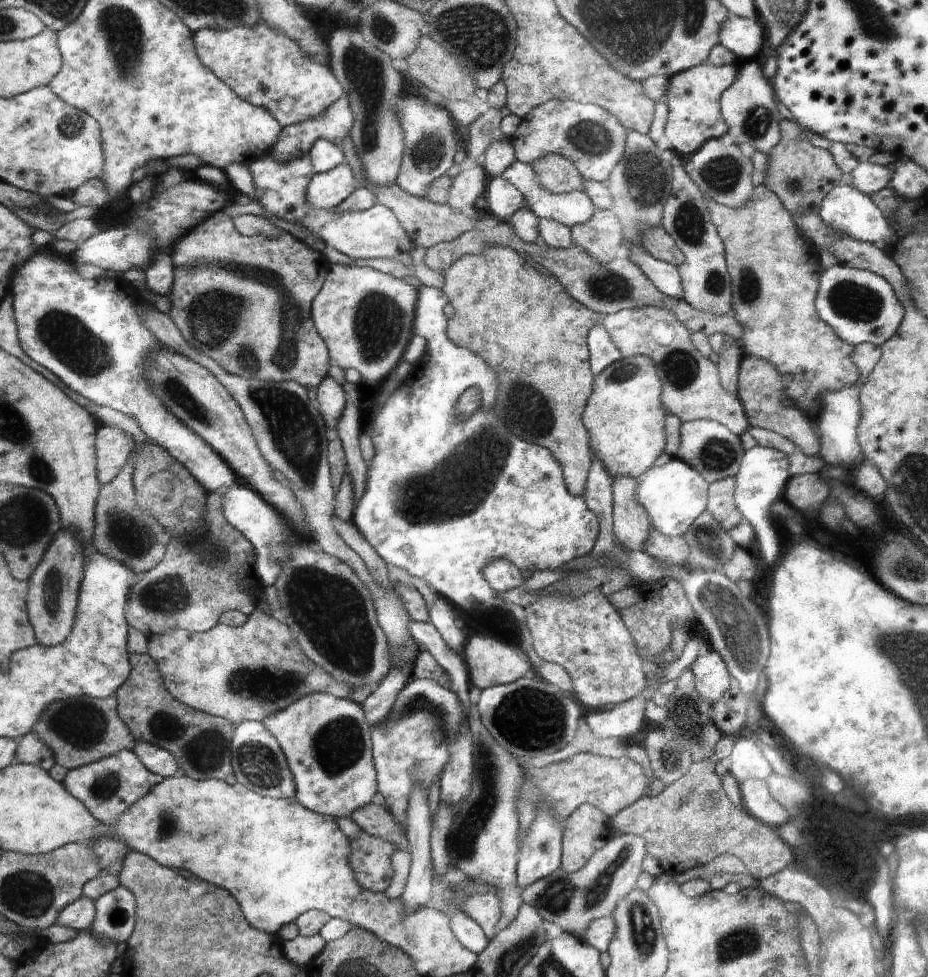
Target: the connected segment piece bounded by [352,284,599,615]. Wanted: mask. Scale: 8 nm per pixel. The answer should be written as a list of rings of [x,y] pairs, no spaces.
[[[418,284],[418,302],[417,315],[418,320],[414,320],[414,334],[426,339],[425,352],[421,358],[413,365],[410,374],[402,381],[392,392],[390,397],[384,402],[380,410],[377,410],[374,418],[374,428],[370,429],[375,451],[372,460],[367,468],[367,481],[364,494],[361,500],[357,502],[353,510],[353,525],[358,532],[372,545],[372,548],[378,553],[378,556],[386,563],[404,568],[410,576],[424,578],[432,584],[438,594],[444,596],[458,604],[459,608],[471,615],[480,615],[495,608],[505,608],[510,604],[498,597],[495,591],[485,579],[484,570],[490,563],[502,559],[514,565],[520,572],[522,570],[557,570],[558,566],[568,564],[574,559],[584,557],[592,551],[599,533],[599,524],[596,515],[585,503],[584,498],[575,497],[568,490],[563,468],[558,459],[547,448],[542,445],[524,442],[519,436],[516,436],[504,423],[493,408],[482,410],[478,407],[470,416],[463,419],[457,412],[457,404],[461,394],[472,386],[474,378],[488,378],[486,364],[477,354],[472,354],[472,350],[462,348],[450,340],[448,334],[448,319],[444,316],[444,306],[448,304],[448,297],[442,289],[435,287],[420,286]]]

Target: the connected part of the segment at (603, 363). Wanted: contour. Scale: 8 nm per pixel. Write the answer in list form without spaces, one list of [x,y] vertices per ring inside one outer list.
[[[601,322],[590,330],[588,342],[590,342],[590,360],[594,360],[594,374],[598,374],[600,370],[623,357]]]

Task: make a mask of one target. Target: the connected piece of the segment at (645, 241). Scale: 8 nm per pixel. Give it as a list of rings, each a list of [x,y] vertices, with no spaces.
[[[661,226],[648,227],[641,234],[641,244],[652,256],[672,263],[675,267],[685,263],[685,256],[676,241]]]

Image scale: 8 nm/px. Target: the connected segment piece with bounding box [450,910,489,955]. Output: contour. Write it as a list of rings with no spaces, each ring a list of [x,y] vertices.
[[[460,910],[452,912],[450,926],[454,936],[470,949],[470,952],[479,955],[489,945],[488,937],[479,924]]]

